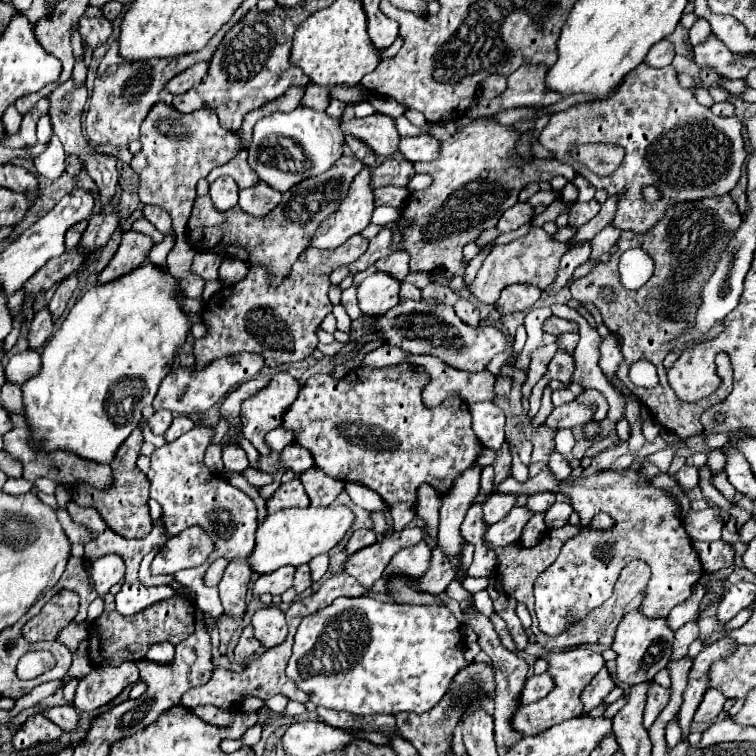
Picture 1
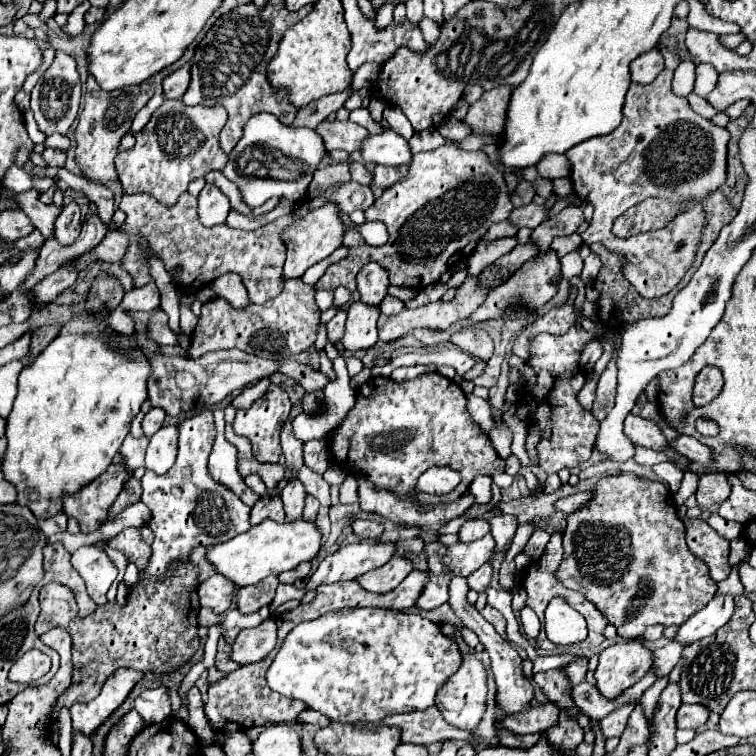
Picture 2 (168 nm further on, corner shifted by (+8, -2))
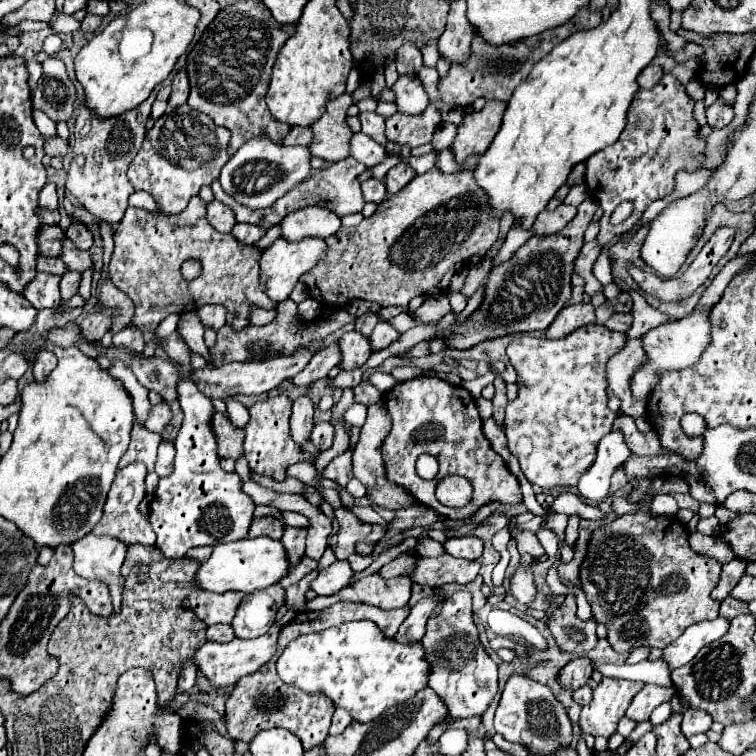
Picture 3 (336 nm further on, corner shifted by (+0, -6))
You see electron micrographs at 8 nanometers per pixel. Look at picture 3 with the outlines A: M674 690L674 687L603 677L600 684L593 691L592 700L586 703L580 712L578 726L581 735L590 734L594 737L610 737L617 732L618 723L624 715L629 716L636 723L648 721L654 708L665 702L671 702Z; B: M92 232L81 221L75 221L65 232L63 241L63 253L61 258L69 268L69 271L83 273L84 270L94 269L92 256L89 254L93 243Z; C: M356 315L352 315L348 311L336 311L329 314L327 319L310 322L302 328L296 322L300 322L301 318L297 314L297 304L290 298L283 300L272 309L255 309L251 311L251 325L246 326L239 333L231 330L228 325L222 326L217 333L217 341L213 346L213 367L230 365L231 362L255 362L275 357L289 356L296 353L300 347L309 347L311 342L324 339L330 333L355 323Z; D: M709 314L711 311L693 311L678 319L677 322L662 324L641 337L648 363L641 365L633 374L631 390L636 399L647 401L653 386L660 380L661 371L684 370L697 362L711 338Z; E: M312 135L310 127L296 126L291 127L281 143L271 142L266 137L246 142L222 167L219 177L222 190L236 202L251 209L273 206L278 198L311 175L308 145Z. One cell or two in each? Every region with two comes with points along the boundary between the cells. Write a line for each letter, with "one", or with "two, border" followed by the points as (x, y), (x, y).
A: two, border (645, 683), (631, 699), (625, 714)
B: two, border (65, 237), (78, 248), (87, 251)
C: two, border (277, 308), (277, 315), (271, 321), (263, 325), (251, 325)
D: one
E: two, border (281, 143), (286, 145), (305, 145), (307, 147)

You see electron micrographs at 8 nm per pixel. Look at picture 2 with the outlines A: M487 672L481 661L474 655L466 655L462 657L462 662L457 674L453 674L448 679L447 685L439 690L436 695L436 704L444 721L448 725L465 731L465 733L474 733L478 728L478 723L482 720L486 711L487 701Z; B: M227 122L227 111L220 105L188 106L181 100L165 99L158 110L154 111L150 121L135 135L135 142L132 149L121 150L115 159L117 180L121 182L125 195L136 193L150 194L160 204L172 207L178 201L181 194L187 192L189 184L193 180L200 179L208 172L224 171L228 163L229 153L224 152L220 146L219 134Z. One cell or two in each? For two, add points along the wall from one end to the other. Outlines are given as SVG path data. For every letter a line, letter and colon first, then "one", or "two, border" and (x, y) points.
A: one
B: one

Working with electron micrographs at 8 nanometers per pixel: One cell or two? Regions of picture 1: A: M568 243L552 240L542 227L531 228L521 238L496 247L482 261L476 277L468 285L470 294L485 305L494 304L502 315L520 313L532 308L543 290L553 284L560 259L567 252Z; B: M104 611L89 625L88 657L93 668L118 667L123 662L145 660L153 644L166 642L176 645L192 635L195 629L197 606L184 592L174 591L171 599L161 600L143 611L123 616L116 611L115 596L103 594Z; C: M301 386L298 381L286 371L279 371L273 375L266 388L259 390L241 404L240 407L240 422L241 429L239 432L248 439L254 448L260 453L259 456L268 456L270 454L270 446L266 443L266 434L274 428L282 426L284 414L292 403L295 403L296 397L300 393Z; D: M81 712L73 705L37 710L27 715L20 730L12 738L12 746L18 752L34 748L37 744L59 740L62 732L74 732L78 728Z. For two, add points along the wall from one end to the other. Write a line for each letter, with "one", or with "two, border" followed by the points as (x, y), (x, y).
A: two, border (542, 290), (531, 283), (512, 283), (500, 293), (495, 304)
B: one
C: one
D: two, border (43, 711), (52, 721), (63, 731)

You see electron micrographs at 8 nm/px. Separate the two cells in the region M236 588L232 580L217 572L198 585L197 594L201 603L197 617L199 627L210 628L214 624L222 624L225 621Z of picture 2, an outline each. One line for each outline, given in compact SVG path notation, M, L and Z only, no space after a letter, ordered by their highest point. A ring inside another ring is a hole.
M215 572L211 578L198 585L199 603L201 607L211 608L214 614L226 615L232 606L236 588L232 580Z
M200 607L197 620L199 627L210 628L210 626L214 626L214 624L222 624L226 618L226 615L214 614L211 608Z

